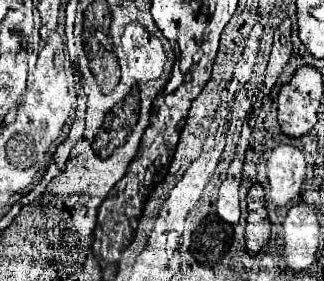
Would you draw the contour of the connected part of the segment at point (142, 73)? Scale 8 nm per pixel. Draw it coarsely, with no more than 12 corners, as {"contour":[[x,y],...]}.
{"contour":[[139,22],[121,42],[133,80],[161,76],[165,50]]}

